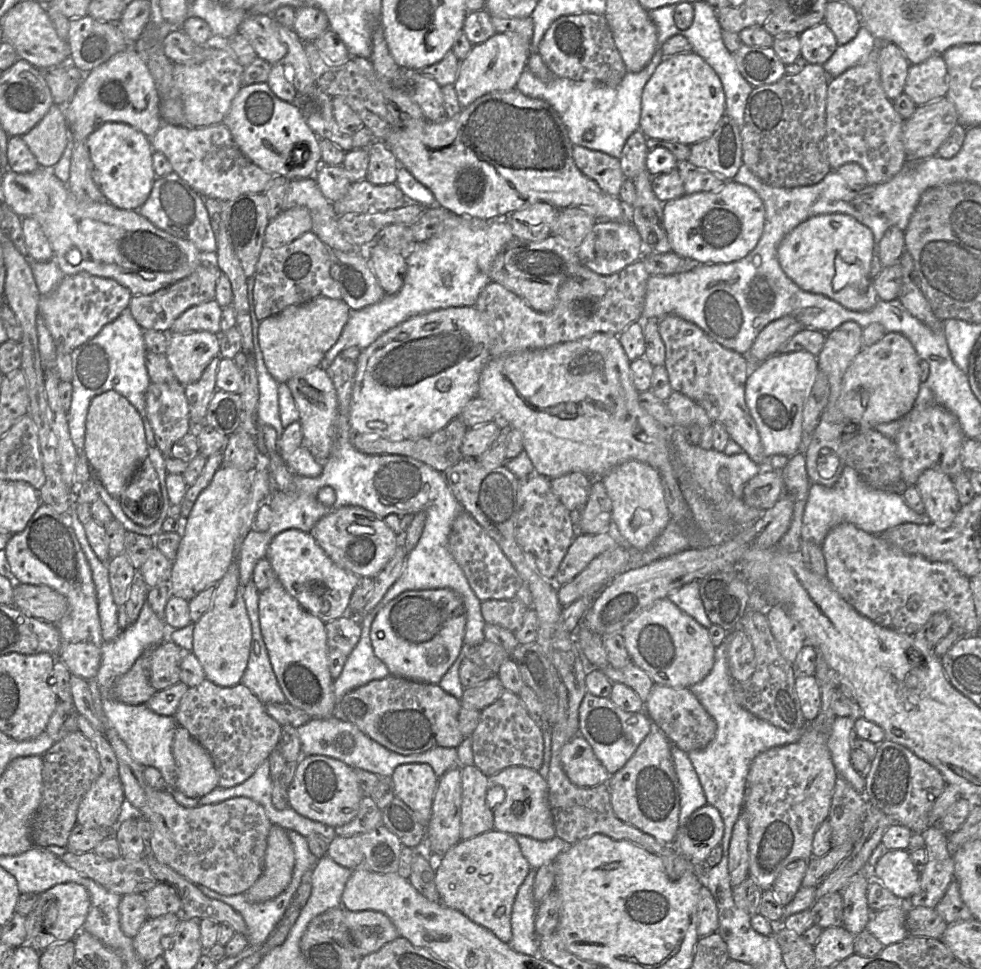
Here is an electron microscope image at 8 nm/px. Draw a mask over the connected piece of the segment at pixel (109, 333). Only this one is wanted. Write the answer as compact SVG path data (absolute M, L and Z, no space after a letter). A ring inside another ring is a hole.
M127 309L114 321L106 324L96 336L75 348L70 353L72 360L72 398L70 409L67 411L67 420L71 439L76 449L82 451L85 442L85 422L88 408L91 400L96 395L113 390L125 397L130 404L135 407L143 422L148 445L148 458L157 473L160 483L163 503L158 519L147 527L134 523L123 512L118 499L112 497L106 491L93 471L92 478L95 478L98 497L108 506L113 518L119 521L127 532L135 532L144 536L155 537L162 531L162 524L168 516L171 502L165 484L165 478L168 472L165 468L163 454L156 445L154 434L146 415L145 394L150 384L150 379L145 366L145 355L146 348L143 339L143 330Z

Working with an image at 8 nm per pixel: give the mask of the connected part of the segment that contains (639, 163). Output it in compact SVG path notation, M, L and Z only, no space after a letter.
M637 130L627 139L619 158L621 169L627 179L634 179L646 170L646 158L649 149L646 146L646 136Z

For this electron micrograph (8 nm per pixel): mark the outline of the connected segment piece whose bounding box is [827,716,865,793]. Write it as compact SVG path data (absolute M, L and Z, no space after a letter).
M856 716L835 717L830 723L827 746L839 777L845 779L856 791L863 793L864 774L858 773L850 761Z

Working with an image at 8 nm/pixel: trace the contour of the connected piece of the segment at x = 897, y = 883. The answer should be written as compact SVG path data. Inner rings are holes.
M886 850L871 870L872 878L893 893L900 901L908 901L919 889L920 872L911 861L907 850Z

